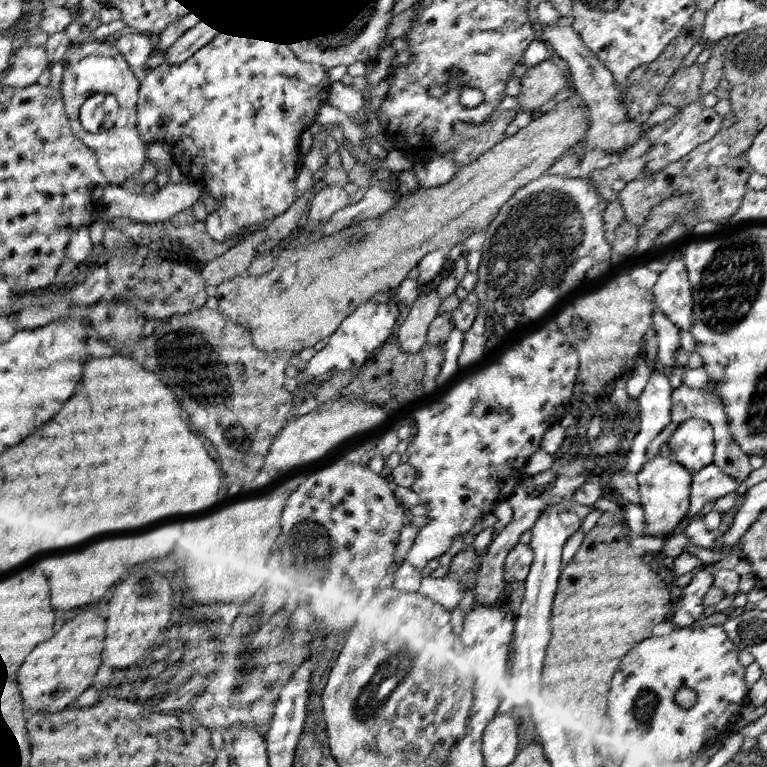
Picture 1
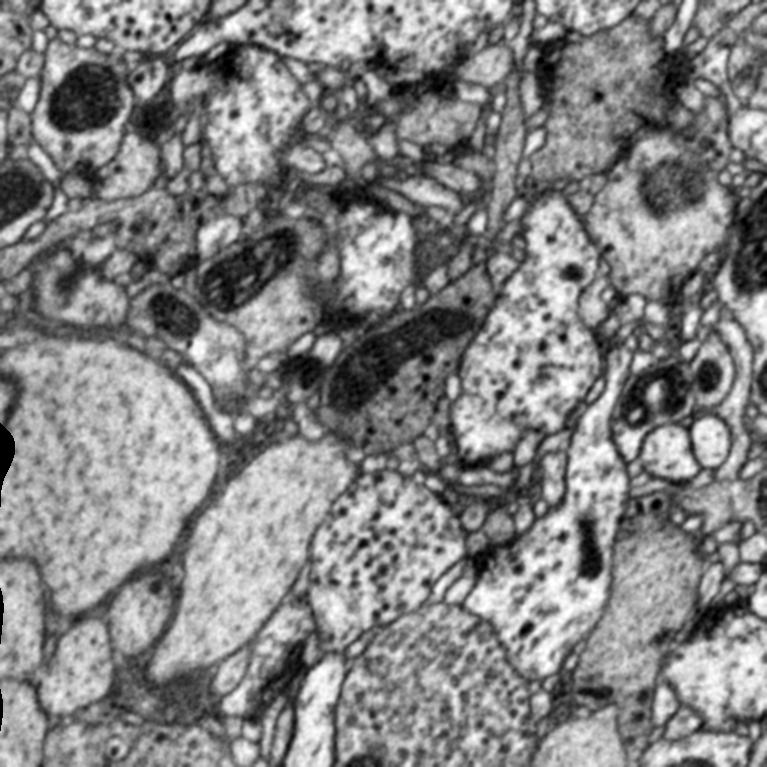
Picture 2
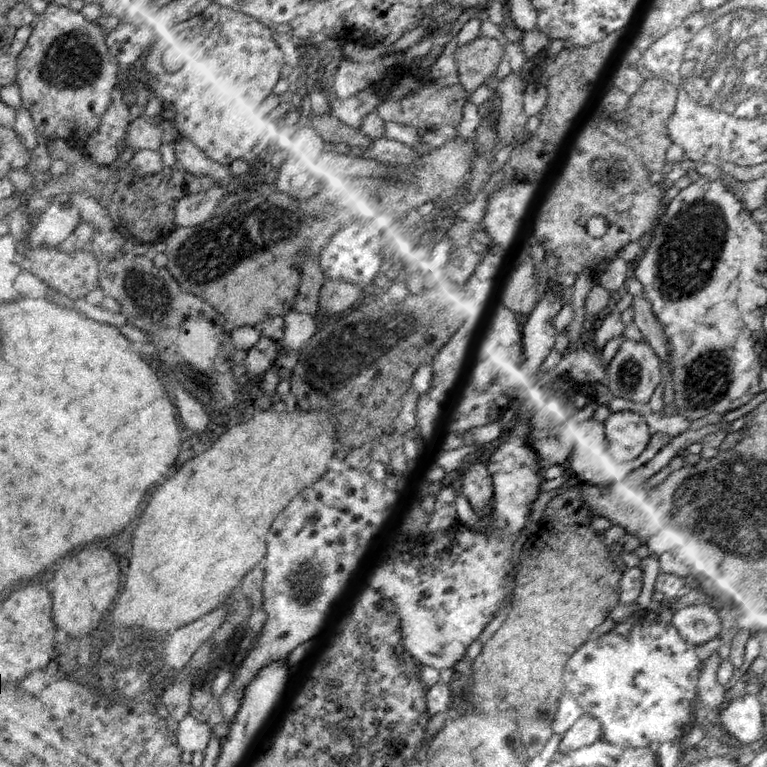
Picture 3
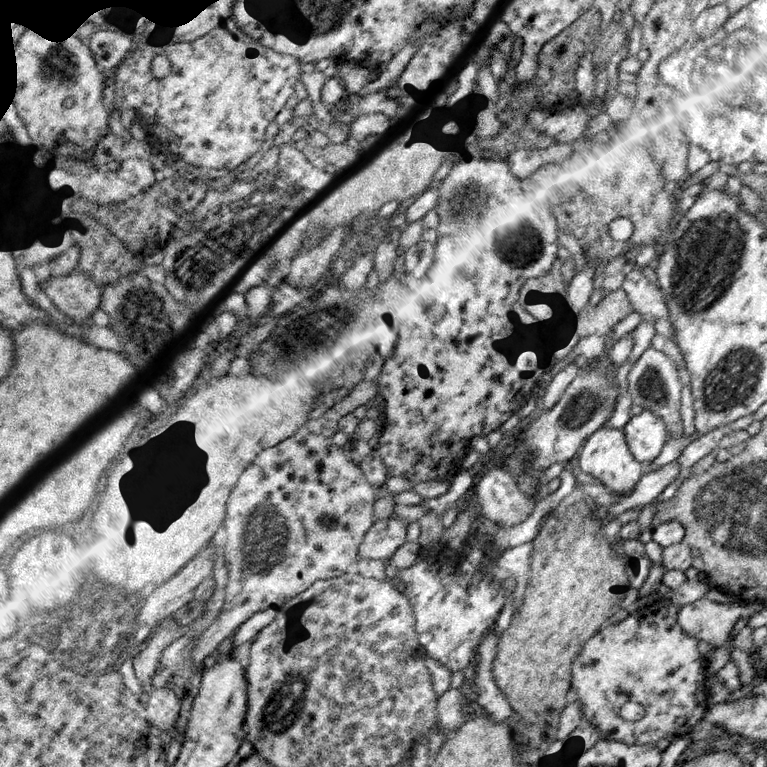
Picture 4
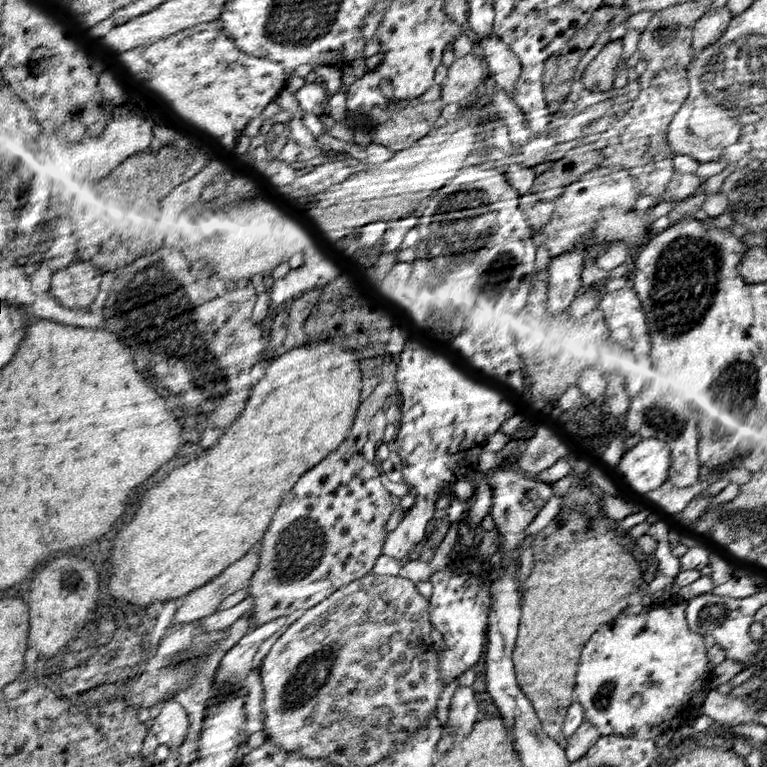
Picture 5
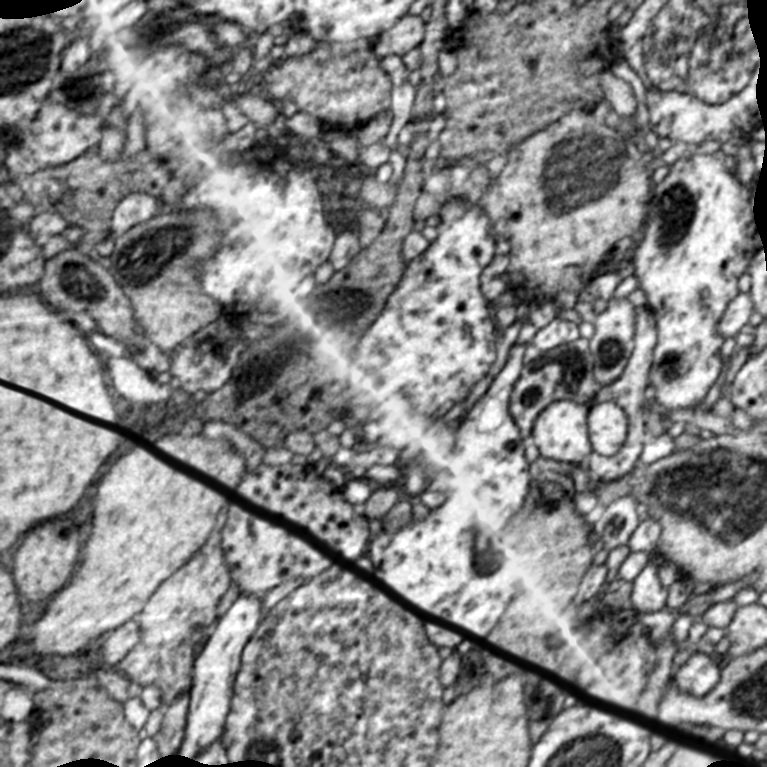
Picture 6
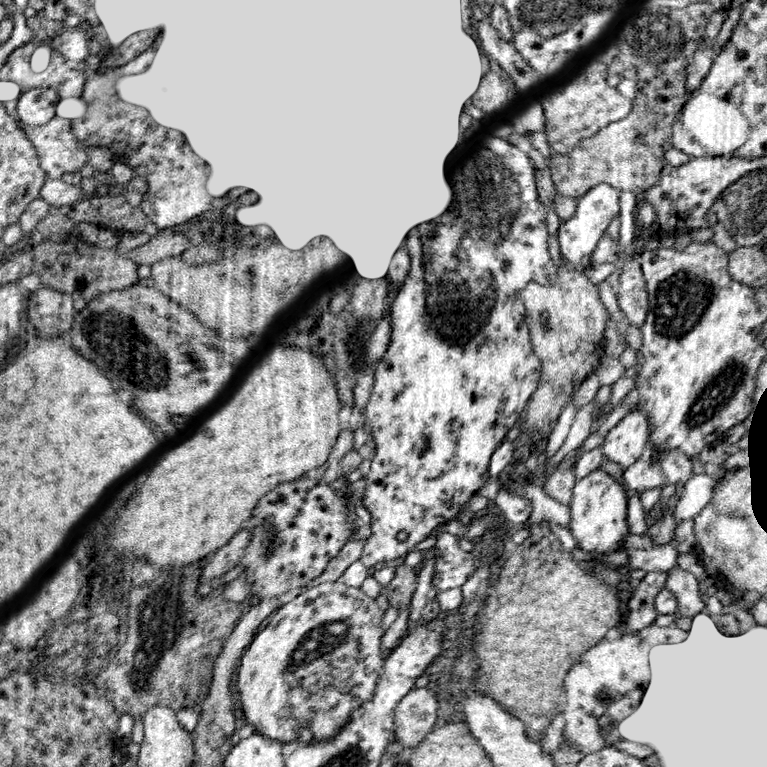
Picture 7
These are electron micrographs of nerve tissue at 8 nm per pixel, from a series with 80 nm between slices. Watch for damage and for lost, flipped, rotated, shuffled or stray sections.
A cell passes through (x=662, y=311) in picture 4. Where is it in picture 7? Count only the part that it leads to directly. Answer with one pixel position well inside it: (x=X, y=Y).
(x=632, y=295)

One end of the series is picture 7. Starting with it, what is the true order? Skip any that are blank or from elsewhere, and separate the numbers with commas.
7, 1, 5, 4, 3, 2, 6

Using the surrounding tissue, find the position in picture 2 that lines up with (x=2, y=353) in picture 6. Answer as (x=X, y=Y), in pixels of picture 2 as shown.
(x=94, y=383)

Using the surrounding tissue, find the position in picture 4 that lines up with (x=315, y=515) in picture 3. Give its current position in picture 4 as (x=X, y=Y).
(x=274, y=474)

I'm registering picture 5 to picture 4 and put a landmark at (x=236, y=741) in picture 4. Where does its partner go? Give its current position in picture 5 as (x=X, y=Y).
(x=244, y=740)

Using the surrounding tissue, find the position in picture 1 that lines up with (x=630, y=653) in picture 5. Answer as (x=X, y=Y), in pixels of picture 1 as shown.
(x=668, y=669)

